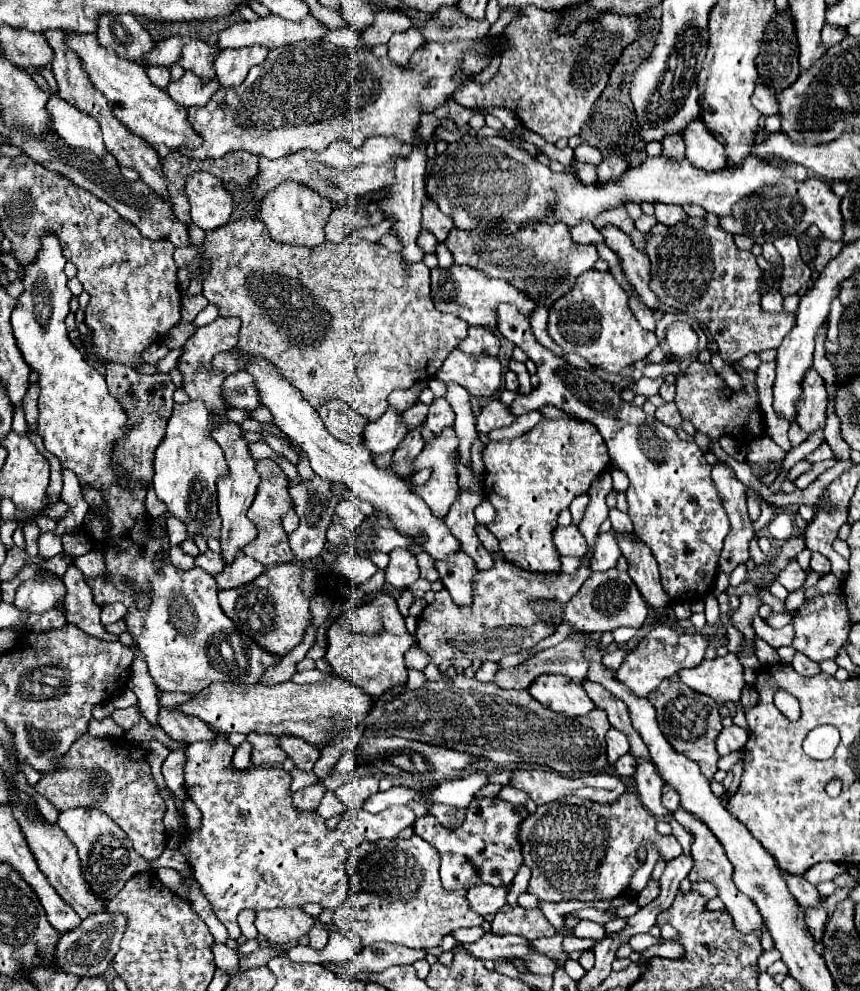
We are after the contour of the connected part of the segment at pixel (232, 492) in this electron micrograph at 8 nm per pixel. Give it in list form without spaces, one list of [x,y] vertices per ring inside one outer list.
[[[225,421],[219,423],[213,431],[213,439],[219,443],[219,447],[223,449],[227,467],[229,467],[229,477],[227,479],[219,479],[217,481],[217,489],[219,489],[219,515],[221,515],[221,547],[223,547],[223,559],[227,563],[233,561],[235,553],[241,551],[243,545],[247,545],[249,541],[255,539],[257,529],[253,527],[253,523],[245,517],[245,511],[251,507],[253,499],[255,499],[255,491],[259,485],[259,473],[255,471],[255,459],[251,457],[249,451],[249,441],[243,435],[243,429],[239,423],[233,421]]]

